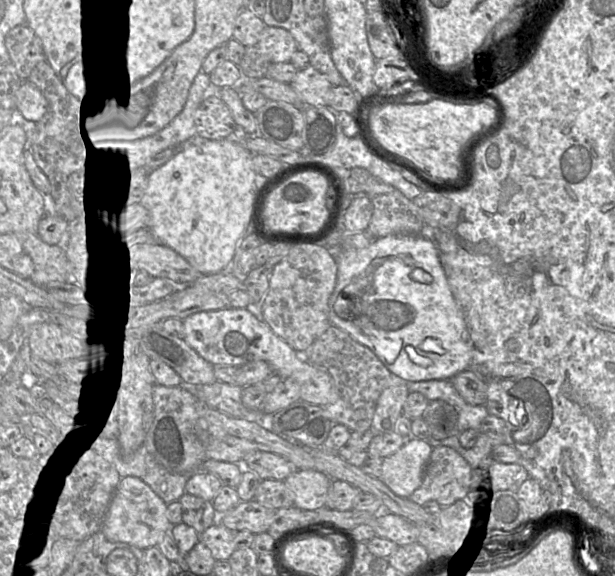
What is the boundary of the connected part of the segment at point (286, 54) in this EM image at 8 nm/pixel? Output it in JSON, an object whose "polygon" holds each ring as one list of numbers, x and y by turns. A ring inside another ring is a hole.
{"polygon":[[265,26,257,47,270,63,290,62,297,43,291,33,283,28]]}

